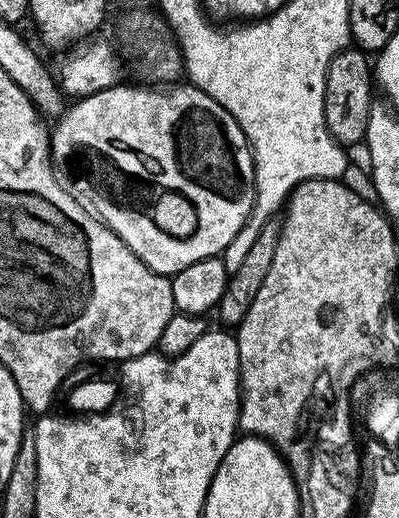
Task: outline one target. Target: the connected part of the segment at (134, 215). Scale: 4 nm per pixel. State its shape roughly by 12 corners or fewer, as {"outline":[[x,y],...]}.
{"outline":[[199,88],[83,96],[62,183],[153,272],[225,252],[254,205],[244,130]]}

